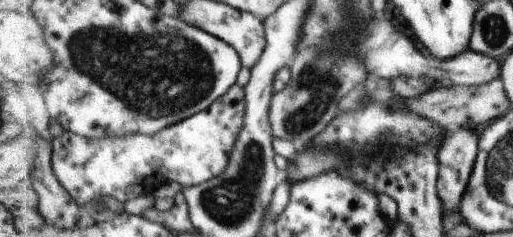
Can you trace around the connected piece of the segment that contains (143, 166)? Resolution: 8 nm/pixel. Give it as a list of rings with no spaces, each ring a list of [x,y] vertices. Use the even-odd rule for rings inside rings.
[[[236,85],[209,110],[201,111],[157,135],[89,139],[58,129],[51,143],[52,167],[60,183],[81,207],[99,197],[115,197],[125,204],[150,194],[155,185],[163,185],[167,181],[176,181],[184,188],[199,186],[219,177],[229,166],[232,152],[244,130],[247,111],[245,88]]]

